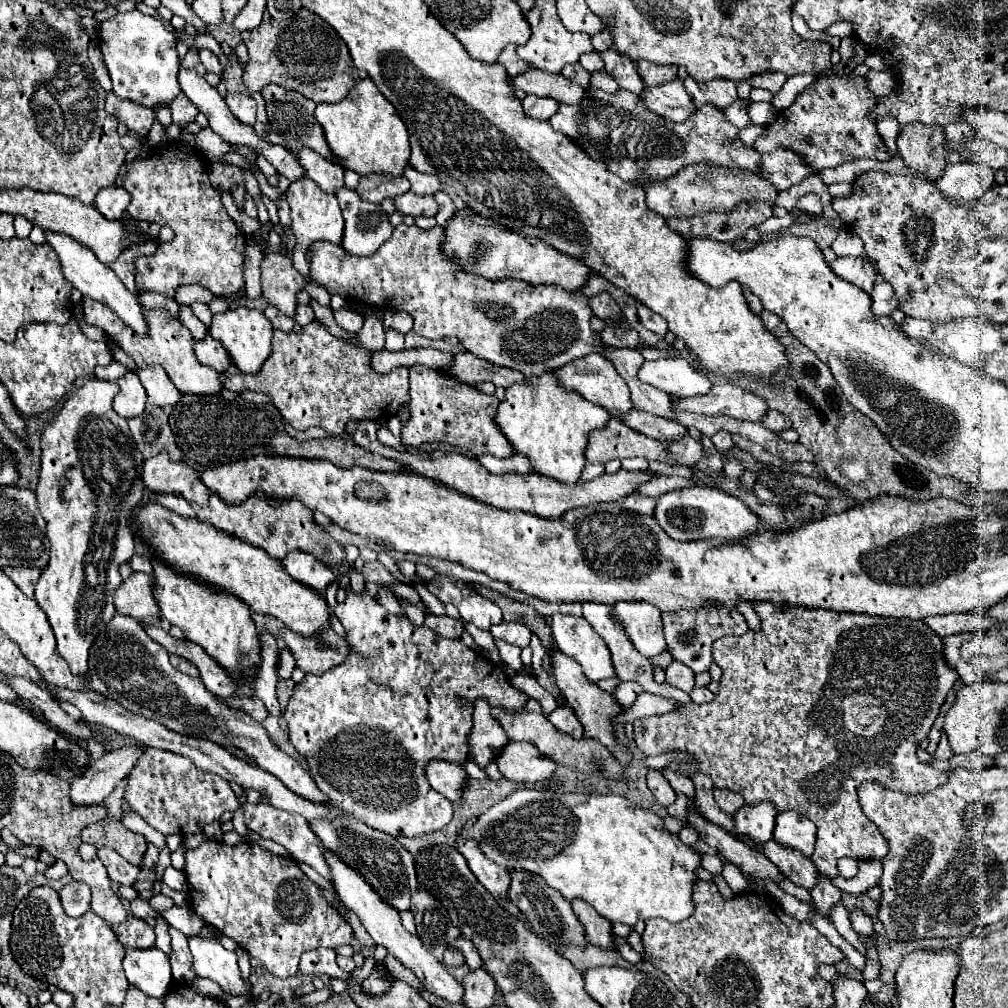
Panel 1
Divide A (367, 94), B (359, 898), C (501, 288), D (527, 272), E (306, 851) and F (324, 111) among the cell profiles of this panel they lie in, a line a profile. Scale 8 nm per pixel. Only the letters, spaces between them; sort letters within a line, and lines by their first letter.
A F
B
C
D
E

